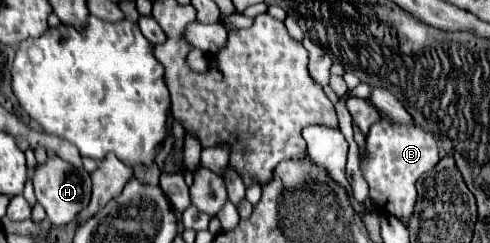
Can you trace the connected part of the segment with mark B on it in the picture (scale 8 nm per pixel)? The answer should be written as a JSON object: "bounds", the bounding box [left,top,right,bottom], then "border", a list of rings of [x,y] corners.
{"bounds":[361,119,439,223],"border":[[[381,119],[371,125],[367,135],[367,159],[361,163],[365,181],[369,183],[369,197],[389,215],[395,215],[403,223],[409,221],[413,205],[417,199],[415,181],[431,171],[439,161],[437,141],[431,133],[423,131],[419,125],[393,125],[387,119]]]}

